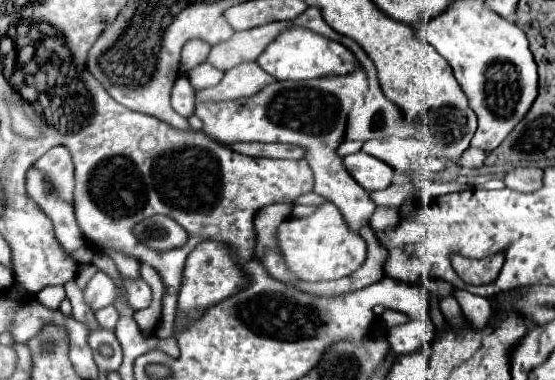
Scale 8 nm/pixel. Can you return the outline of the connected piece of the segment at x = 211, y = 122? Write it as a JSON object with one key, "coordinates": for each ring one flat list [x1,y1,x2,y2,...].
{"coordinates":[[359,67,357,71,353,71,349,75,341,75,341,77,321,77,321,79,311,79,311,81,275,81,273,85,267,85,257,95,241,99,241,101,219,101,219,103,197,105,195,107,195,115,203,121,203,131,209,137,213,137,215,141,225,143,225,145,243,143,243,141,261,141,261,143,279,141,279,143,293,143,293,145,305,147,307,149,307,157,305,159,309,161,309,165,313,169,313,175,315,175,313,191,319,193,321,197,325,197,325,199,331,199,339,207,347,227,353,233,359,235,361,229,369,225,369,219,371,219,371,215,375,211,375,205,369,199,369,193,359,183,355,183,353,177,347,173,347,169,343,167,341,159,335,155,335,149,343,141,347,115,349,115,349,111,353,107,355,97,359,97,361,89,367,91,367,77,365,77,363,69]]}

